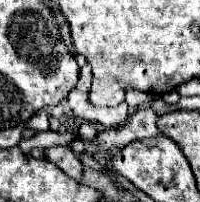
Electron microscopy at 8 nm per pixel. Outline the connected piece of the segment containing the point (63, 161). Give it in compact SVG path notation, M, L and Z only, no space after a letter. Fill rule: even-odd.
M50 147L46 149L46 159L50 159L56 167L60 167L66 175L76 179L78 183L82 181L82 161L68 149L68 147Z

